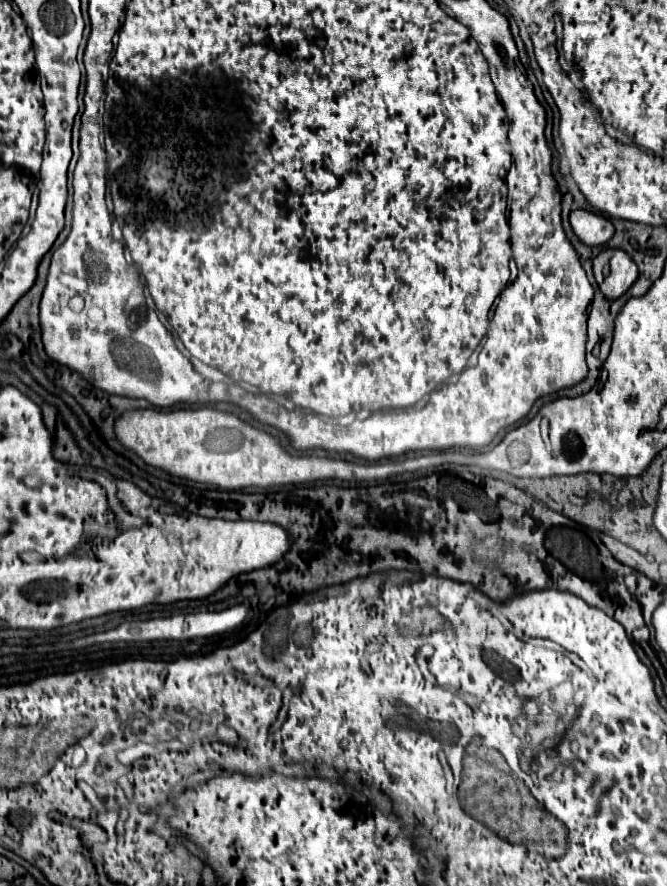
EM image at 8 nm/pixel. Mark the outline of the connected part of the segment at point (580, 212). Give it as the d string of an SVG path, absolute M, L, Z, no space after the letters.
M575 209L571 211L569 221L575 235L589 247L605 245L613 237L613 223L603 215L585 209Z

